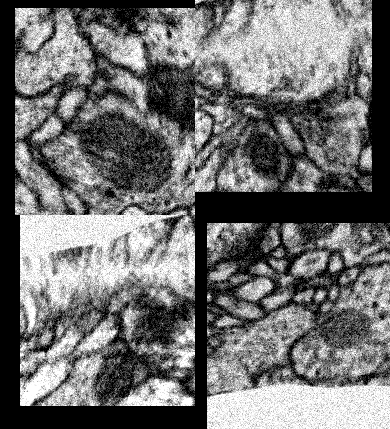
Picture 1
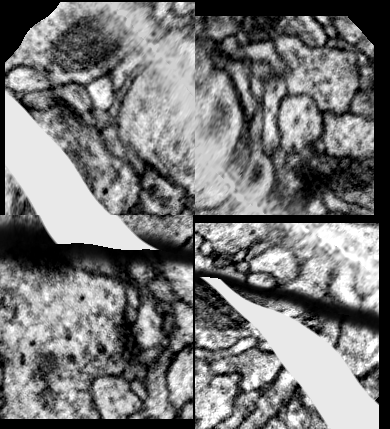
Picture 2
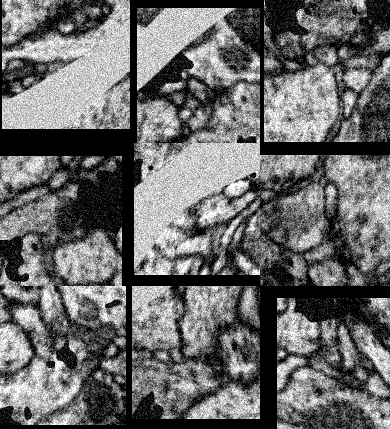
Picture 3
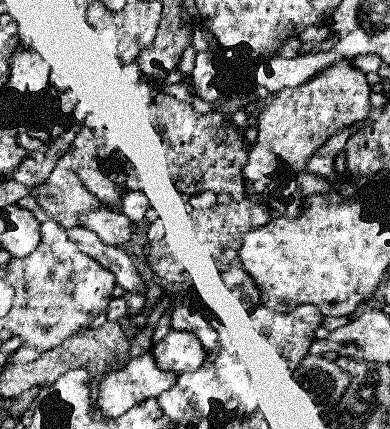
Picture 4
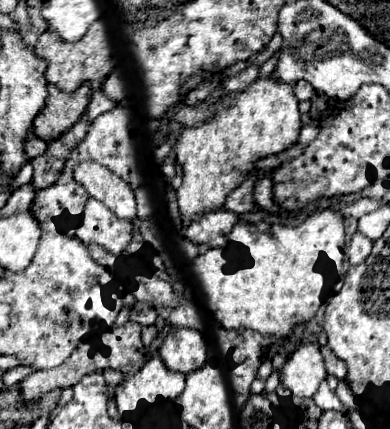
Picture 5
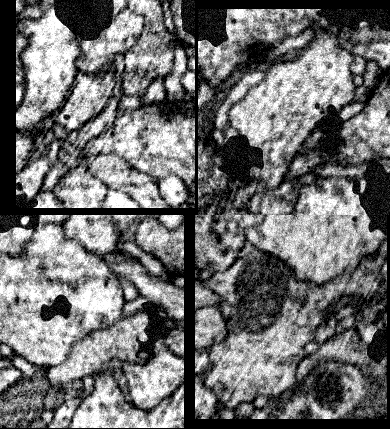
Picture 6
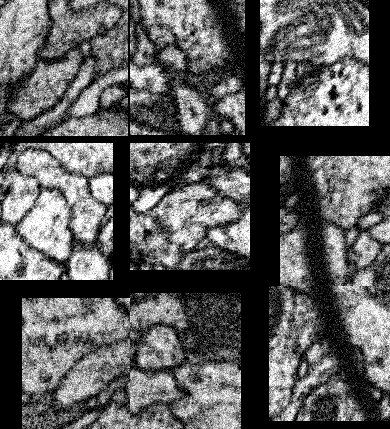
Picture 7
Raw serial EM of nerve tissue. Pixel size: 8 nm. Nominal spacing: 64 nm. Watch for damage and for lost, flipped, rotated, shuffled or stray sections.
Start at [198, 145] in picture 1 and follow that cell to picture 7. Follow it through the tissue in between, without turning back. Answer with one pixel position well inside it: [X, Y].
[159, 348]

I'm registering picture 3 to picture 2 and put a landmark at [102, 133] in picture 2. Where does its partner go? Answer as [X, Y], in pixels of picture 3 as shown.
[332, 59]

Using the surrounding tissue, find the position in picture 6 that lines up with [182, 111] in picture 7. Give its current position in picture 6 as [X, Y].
[203, 119]

